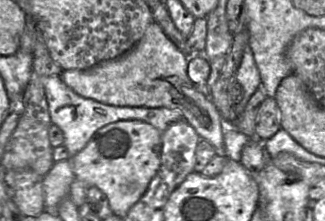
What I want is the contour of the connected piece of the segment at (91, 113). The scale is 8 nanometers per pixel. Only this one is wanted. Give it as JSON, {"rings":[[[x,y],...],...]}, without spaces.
{"rings":[[[61,74],[42,77],[41,81],[44,86],[51,123],[58,126],[63,132],[63,145],[68,151],[69,160],[87,145],[96,131],[108,124],[122,120],[139,120],[152,125],[162,134],[172,123],[183,119],[183,114],[178,109],[113,106],[84,98],[62,81]]]}

